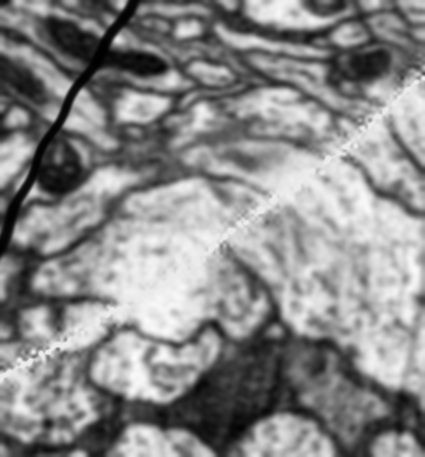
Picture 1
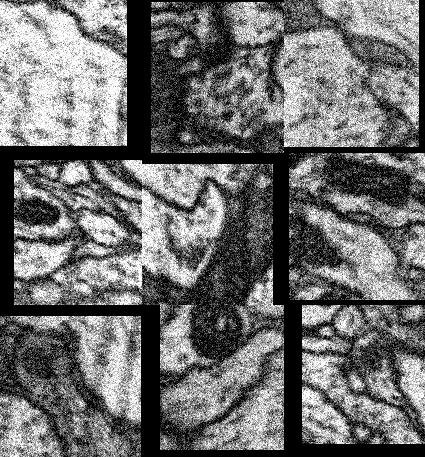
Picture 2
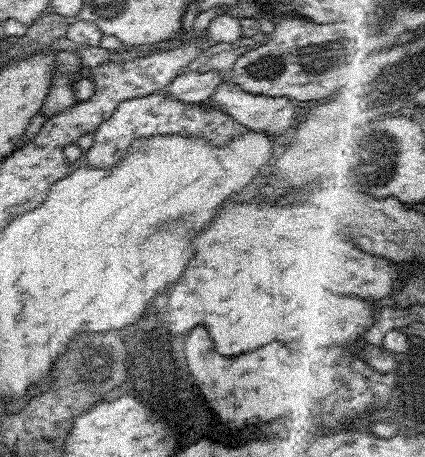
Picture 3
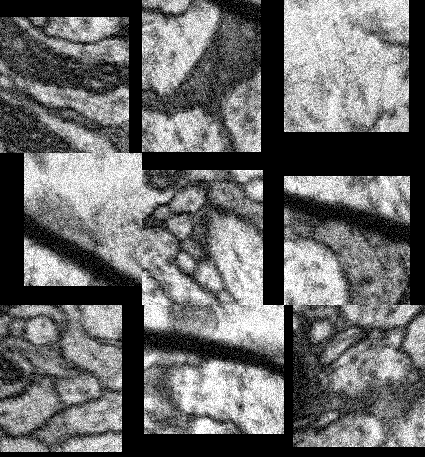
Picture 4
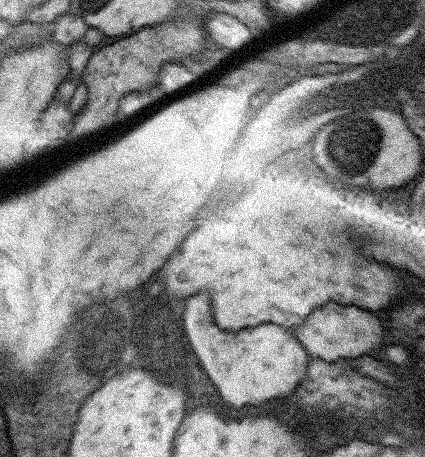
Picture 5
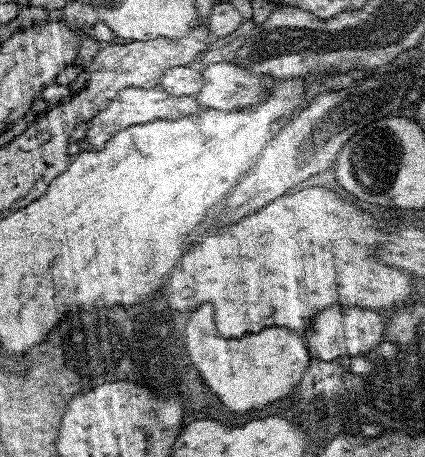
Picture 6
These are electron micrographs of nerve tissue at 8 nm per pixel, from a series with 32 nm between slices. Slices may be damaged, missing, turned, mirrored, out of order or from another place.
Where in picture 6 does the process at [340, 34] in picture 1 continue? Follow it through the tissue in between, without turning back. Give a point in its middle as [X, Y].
[80, 16]

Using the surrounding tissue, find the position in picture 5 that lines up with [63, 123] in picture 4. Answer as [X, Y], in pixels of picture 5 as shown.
[337, 75]

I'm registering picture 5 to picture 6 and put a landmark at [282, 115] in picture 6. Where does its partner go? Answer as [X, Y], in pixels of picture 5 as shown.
[262, 90]

